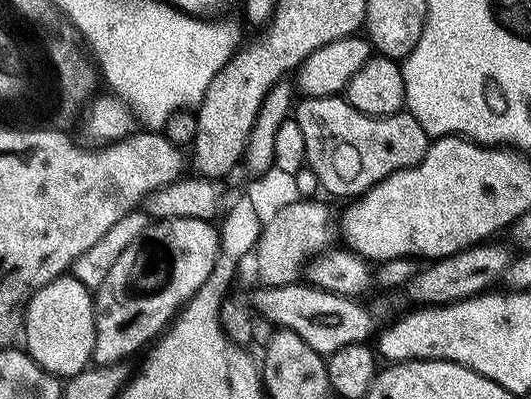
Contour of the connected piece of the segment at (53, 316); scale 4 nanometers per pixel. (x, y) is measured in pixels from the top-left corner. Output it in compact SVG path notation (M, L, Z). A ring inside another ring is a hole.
M60 275L43 286L27 304L22 340L28 355L54 376L69 378L78 375L92 360L96 313L96 300L90 289L75 275Z

